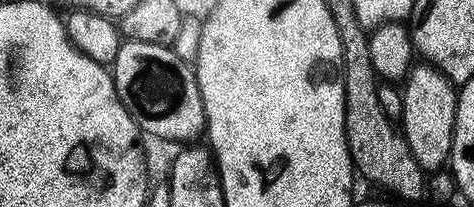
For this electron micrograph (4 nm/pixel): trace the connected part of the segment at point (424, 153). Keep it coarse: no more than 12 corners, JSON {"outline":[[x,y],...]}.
{"outline":[[425,62],[402,84],[400,130],[425,173],[451,154],[457,87]]}

